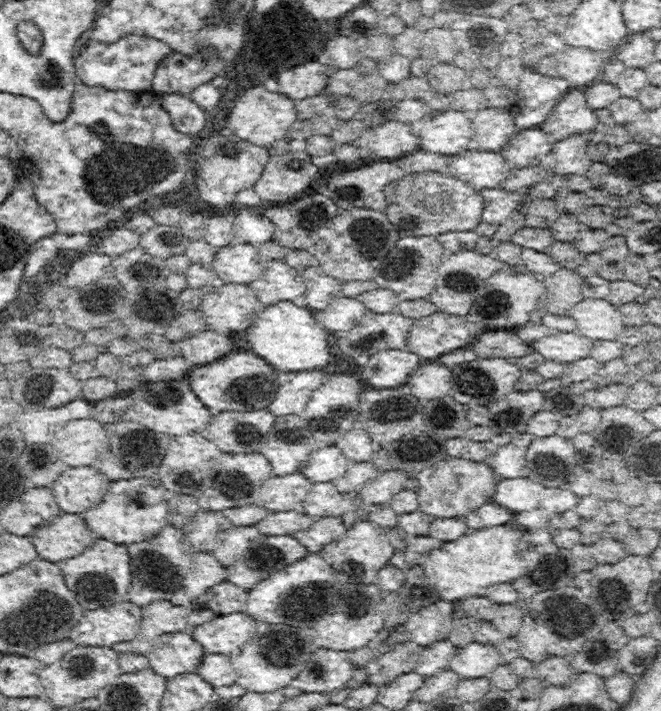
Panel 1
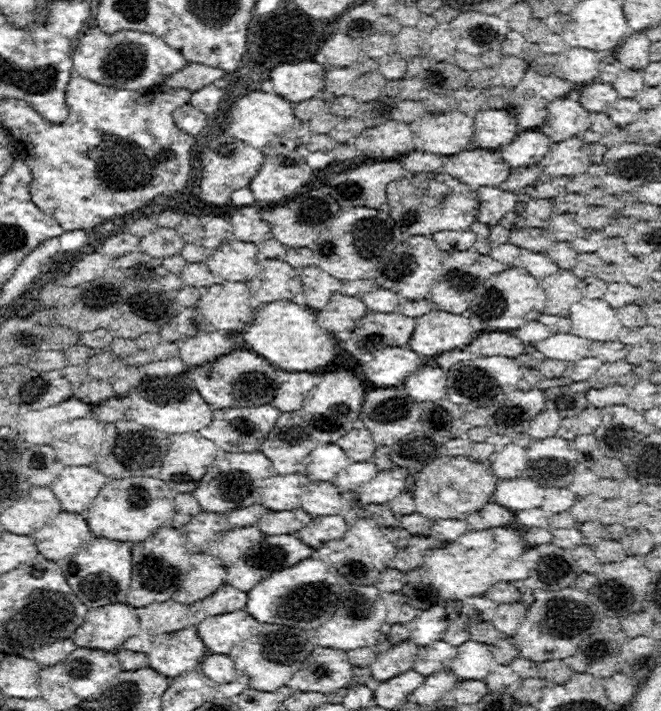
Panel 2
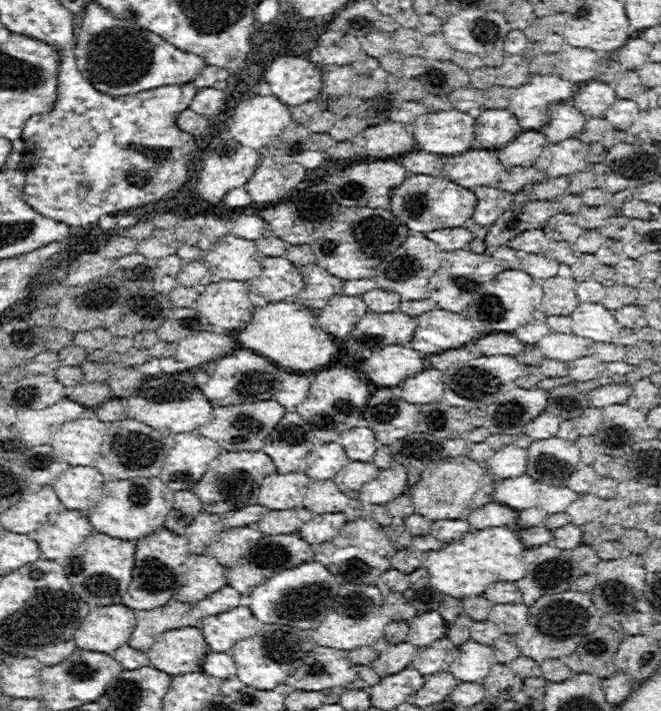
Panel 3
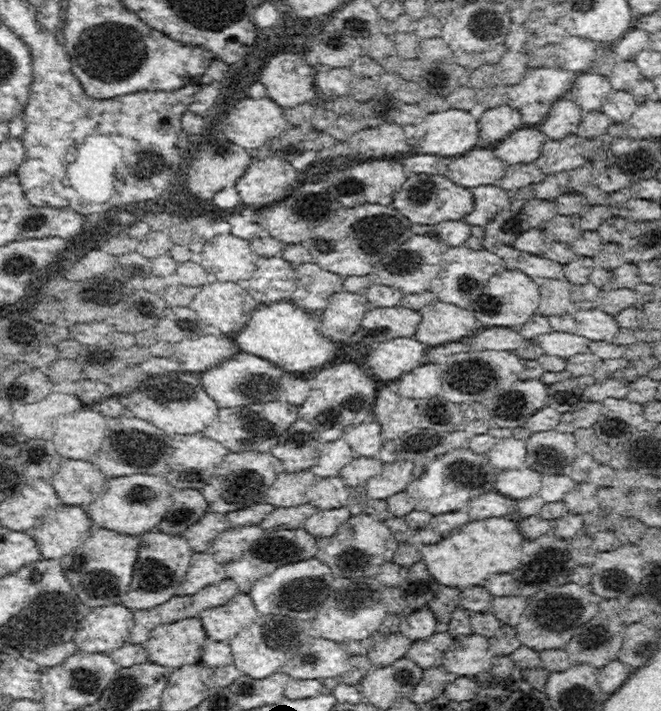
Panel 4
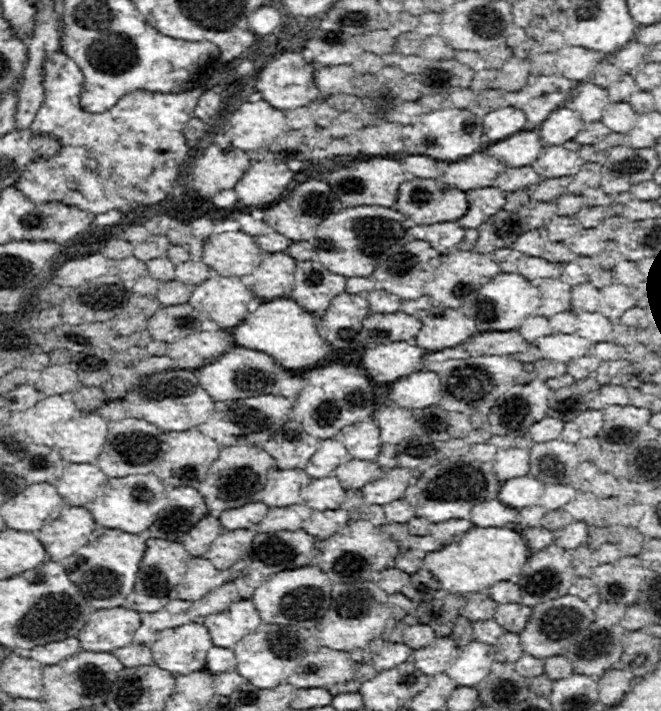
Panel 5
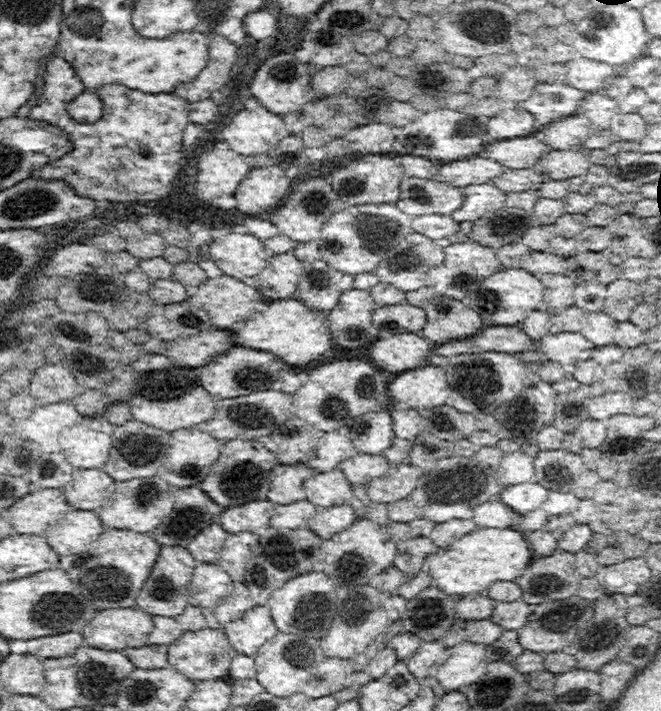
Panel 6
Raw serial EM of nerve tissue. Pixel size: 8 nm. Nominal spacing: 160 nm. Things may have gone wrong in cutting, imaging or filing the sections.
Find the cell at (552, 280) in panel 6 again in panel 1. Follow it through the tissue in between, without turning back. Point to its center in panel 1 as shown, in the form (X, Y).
(565, 288)

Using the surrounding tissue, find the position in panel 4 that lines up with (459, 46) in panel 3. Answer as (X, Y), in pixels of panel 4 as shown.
(458, 47)

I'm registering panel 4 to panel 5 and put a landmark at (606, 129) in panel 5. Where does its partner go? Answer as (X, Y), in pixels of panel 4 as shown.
(606, 122)

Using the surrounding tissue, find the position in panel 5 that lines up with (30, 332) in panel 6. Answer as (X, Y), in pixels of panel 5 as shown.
(33, 338)

